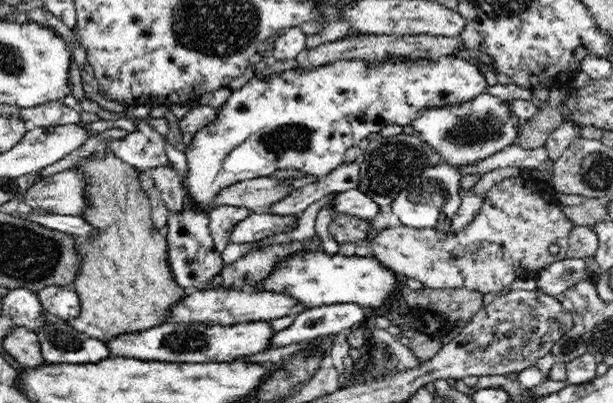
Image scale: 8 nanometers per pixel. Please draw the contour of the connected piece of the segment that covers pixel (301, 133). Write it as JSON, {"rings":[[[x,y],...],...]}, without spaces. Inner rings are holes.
{"rings":[[[441,56],[436,61],[430,60],[418,60],[416,63],[408,63],[408,61],[396,61],[391,59],[386,63],[379,63],[378,65],[368,65],[368,63],[362,60],[344,60],[337,61],[327,66],[320,66],[315,70],[302,70],[294,68],[292,70],[286,70],[280,74],[274,74],[268,80],[259,80],[260,74],[252,78],[242,88],[232,91],[232,95],[226,100],[226,103],[219,108],[220,113],[216,120],[212,120],[208,126],[204,126],[200,132],[194,133],[194,136],[189,144],[183,146],[183,151],[186,155],[188,164],[188,181],[187,190],[191,198],[191,202],[195,209],[182,208],[182,212],[170,212],[168,216],[168,222],[166,222],[167,234],[166,240],[168,243],[168,256],[170,267],[174,271],[174,277],[178,282],[178,285],[191,288],[195,291],[206,291],[213,289],[212,282],[214,282],[214,276],[220,274],[222,266],[224,266],[224,260],[222,259],[222,253],[218,252],[218,249],[214,247],[214,241],[211,237],[209,229],[209,212],[214,207],[213,198],[215,194],[223,189],[226,185],[236,184],[236,182],[242,182],[242,180],[250,180],[259,177],[270,177],[270,175],[276,170],[292,169],[297,171],[303,171],[306,175],[314,175],[318,178],[328,175],[332,170],[335,170],[343,163],[344,154],[348,148],[356,146],[360,140],[369,138],[374,133],[379,133],[382,128],[387,124],[399,124],[400,126],[406,126],[410,124],[411,120],[414,120],[418,116],[419,112],[422,112],[423,108],[438,108],[439,106],[454,106],[454,104],[460,104],[468,100],[473,100],[476,96],[486,93],[488,86],[484,74],[480,72],[477,66],[470,64],[466,60],[461,60],[455,56]]]}

